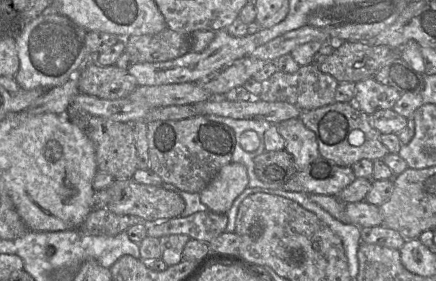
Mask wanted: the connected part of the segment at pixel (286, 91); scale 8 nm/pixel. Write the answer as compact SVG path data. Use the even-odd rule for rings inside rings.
M312 63L300 66L294 73L277 71L262 81L261 85L262 91L258 99L287 102L302 111L308 111L335 102L339 82Z

